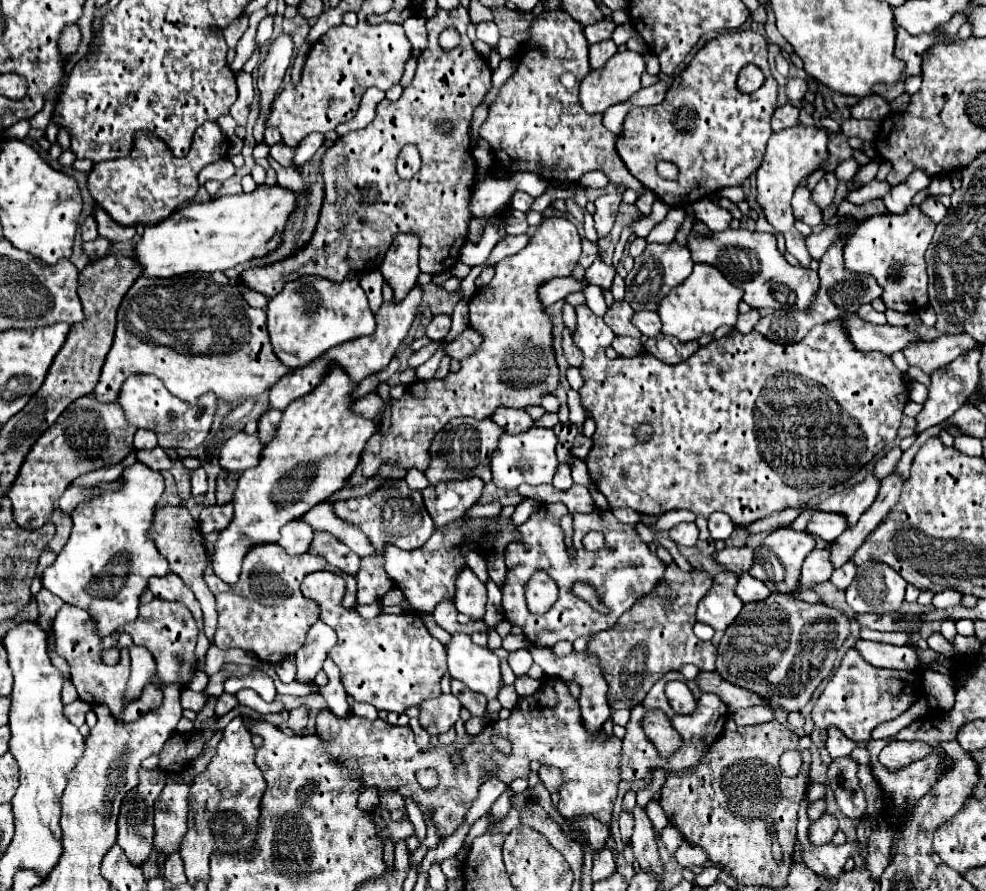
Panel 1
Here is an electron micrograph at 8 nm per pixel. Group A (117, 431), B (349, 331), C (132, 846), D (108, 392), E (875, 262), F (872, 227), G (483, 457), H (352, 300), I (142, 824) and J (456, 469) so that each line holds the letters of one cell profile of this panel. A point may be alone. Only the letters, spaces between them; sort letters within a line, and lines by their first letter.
A
B H
C I
D
E F
G J

